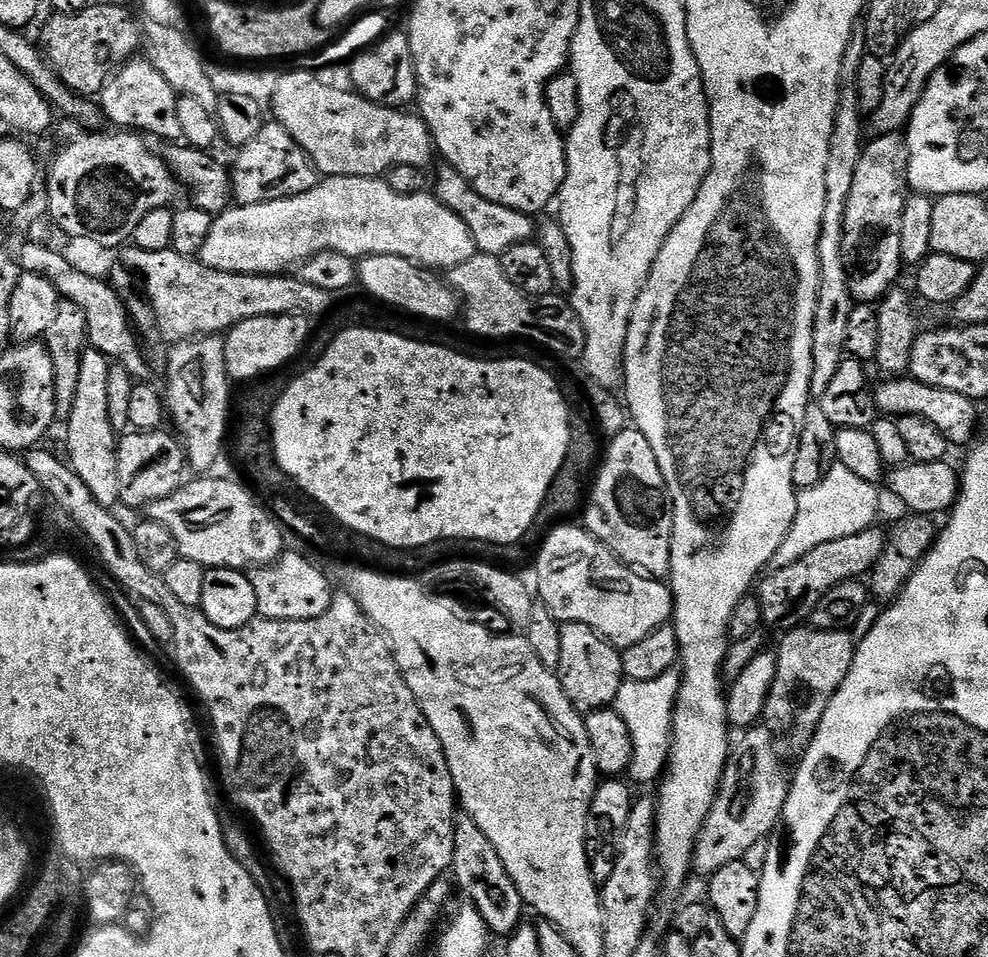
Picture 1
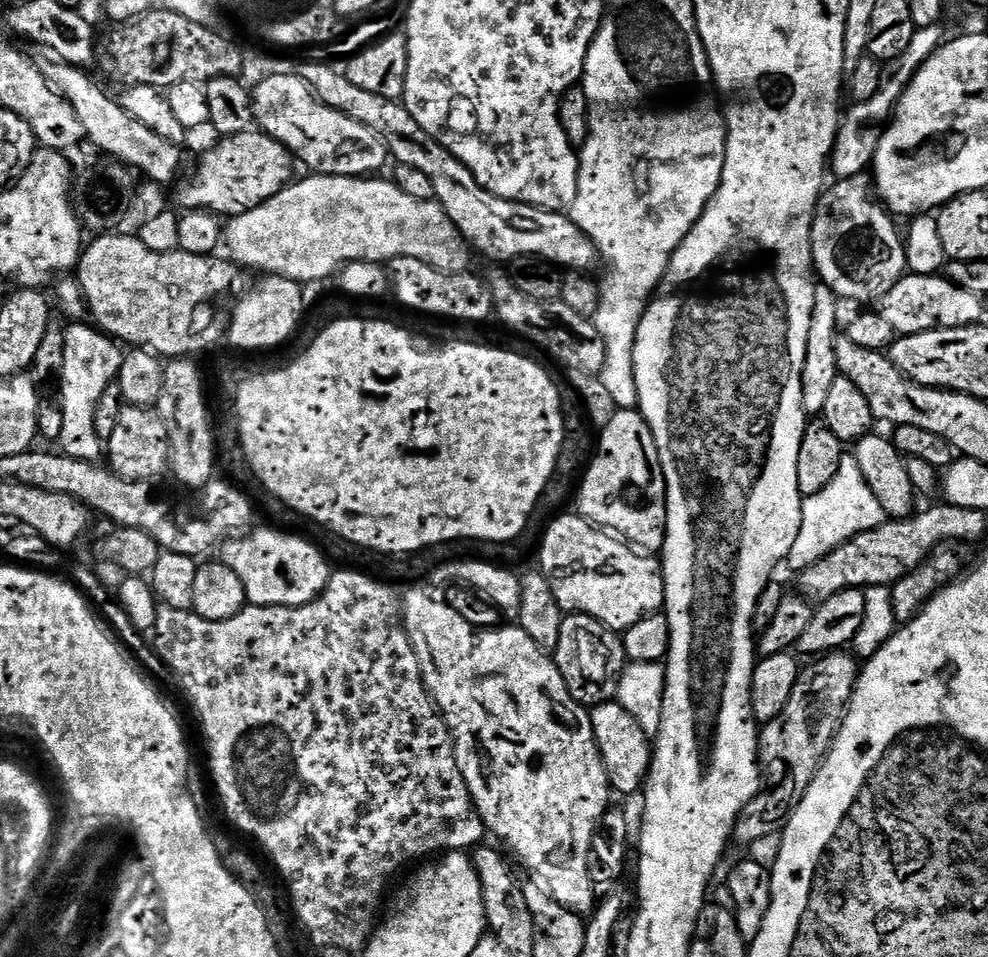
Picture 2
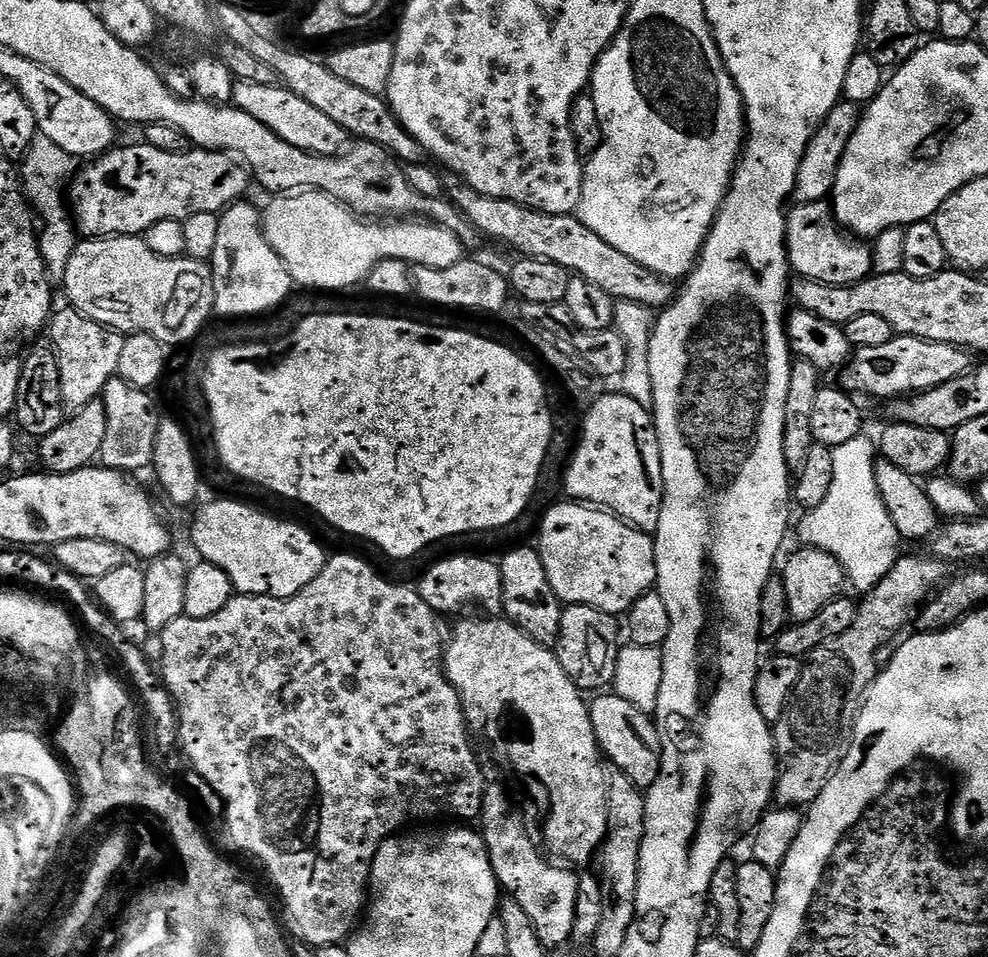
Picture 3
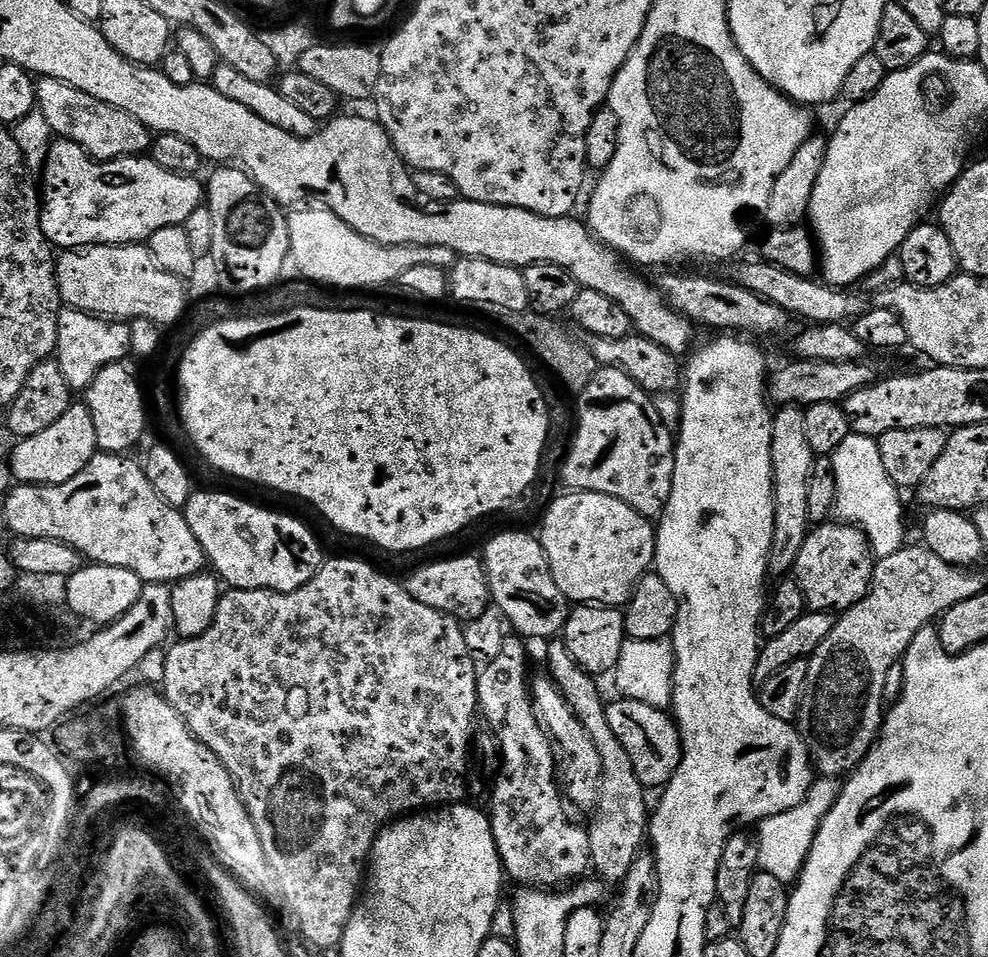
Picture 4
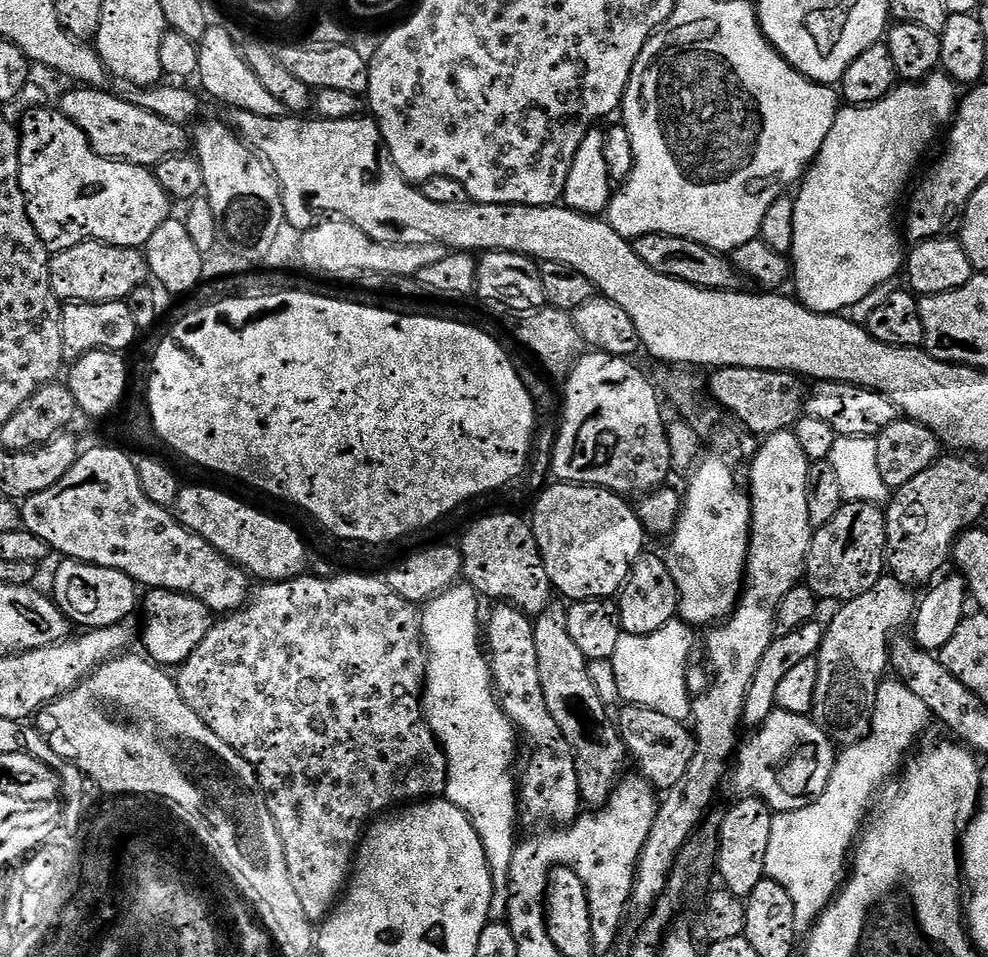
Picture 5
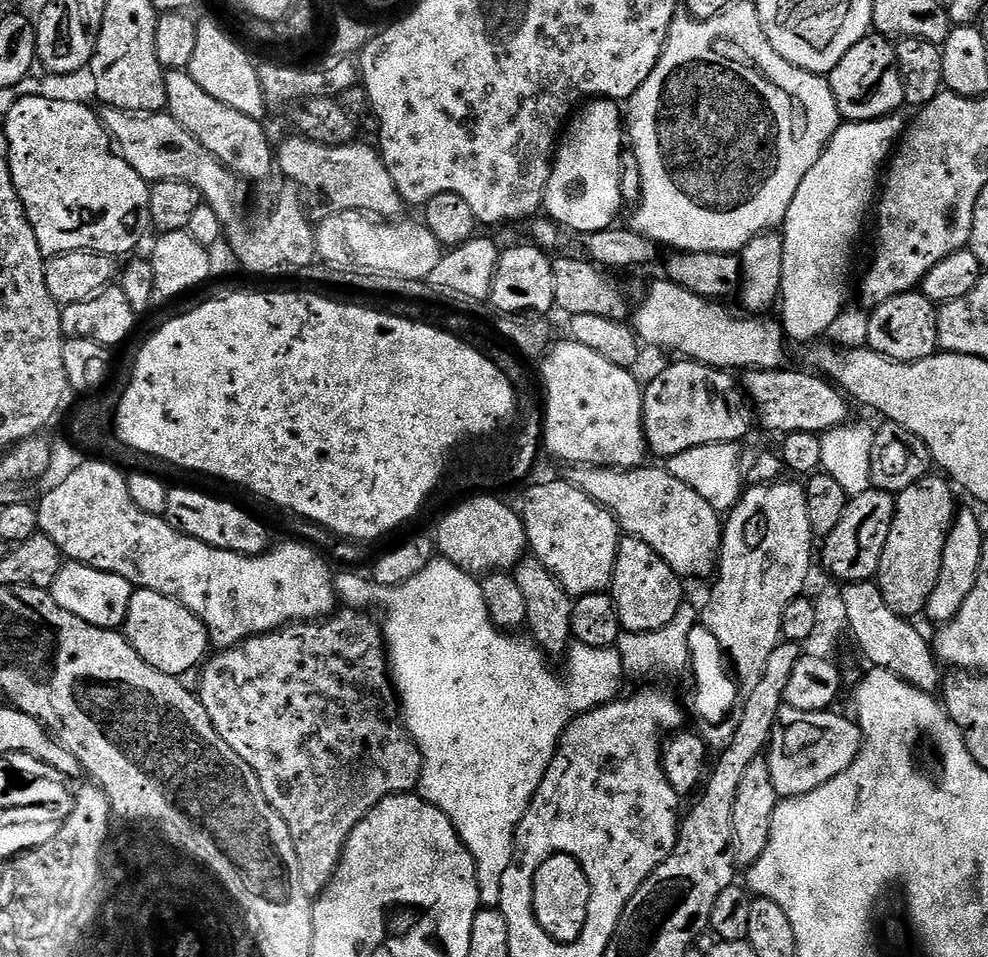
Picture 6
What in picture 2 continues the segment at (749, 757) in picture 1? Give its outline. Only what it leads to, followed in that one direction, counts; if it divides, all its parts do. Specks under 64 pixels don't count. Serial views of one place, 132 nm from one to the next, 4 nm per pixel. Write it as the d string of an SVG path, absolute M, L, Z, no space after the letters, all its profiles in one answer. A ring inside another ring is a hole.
M837 650L821 655L809 664L812 665L809 668L807 665L801 671L798 682L794 686L794 694L790 694L790 702L786 702L786 710L782 710L778 718L774 718L769 724L760 728L760 758L763 771L766 773L766 783L736 820L735 843L750 846L758 838L766 838L766 834L777 834L783 829L792 811L800 805L800 799L806 794L810 782L816 777L820 763L826 759L833 742L836 741L840 724L844 721L844 713L848 711L852 691L856 688L857 657L851 651Z

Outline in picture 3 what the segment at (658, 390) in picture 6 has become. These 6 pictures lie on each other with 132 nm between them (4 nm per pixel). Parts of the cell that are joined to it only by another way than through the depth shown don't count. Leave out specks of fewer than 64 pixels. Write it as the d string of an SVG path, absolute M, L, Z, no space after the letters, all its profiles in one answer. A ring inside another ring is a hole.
M896 334L893 335L890 342L885 342L883 346L866 346L865 348L855 349L851 360L848 361L846 367L843 369L842 377L844 376L845 380L843 383L853 393L865 392L868 396L881 396L881 401L887 402L898 396L911 396L918 392L925 392L931 388L937 388L954 378L964 375L970 368L968 356L969 353L965 349L955 348L953 344L930 342L922 338Z

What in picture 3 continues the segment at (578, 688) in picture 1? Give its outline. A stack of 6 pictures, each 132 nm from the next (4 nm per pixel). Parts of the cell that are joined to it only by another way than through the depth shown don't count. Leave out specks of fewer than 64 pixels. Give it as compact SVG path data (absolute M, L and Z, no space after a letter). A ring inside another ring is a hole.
M569 604L560 613L560 638L558 641L558 652L564 662L564 667L569 670L577 668L580 672L589 672L592 676L575 677L577 688L581 690L589 690L588 688L600 688L596 690L604 690L609 687L609 678L616 674L616 663L620 657L620 649L622 647L622 628L616 625L617 617L610 612L603 612L594 606L586 606L585 604Z

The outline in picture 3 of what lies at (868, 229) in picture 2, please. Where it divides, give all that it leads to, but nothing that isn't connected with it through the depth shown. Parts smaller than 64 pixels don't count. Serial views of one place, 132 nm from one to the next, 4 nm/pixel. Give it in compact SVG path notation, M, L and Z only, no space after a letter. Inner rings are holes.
M827 199L796 204L793 209L793 212L791 209L787 213L786 244L788 267L797 277L823 284L846 286L862 282L873 275L873 245L841 228Z

